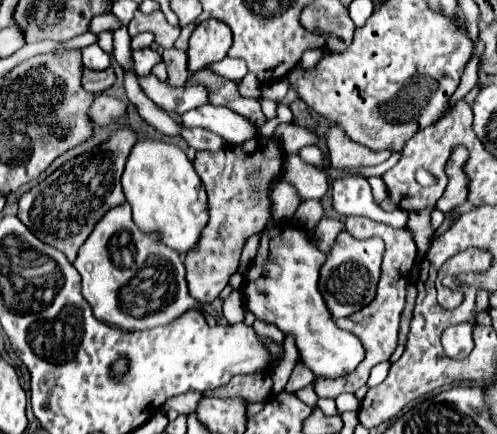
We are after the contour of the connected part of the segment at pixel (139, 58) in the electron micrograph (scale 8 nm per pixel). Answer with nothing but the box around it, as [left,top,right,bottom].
[133,48,161,76]

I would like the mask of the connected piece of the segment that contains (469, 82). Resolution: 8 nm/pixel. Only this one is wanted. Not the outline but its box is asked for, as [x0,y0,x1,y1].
[446,52,479,114]

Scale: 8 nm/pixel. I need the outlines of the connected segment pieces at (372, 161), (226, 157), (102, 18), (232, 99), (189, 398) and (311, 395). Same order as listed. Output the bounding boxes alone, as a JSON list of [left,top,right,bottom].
[[327,128,393,168],[185,136,285,304],[89,13,121,34],[187,69,265,128],[162,392,203,415],[297,384,317,408]]

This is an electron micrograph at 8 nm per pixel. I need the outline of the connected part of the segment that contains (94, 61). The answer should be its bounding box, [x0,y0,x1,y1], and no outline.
[81,43,111,70]

